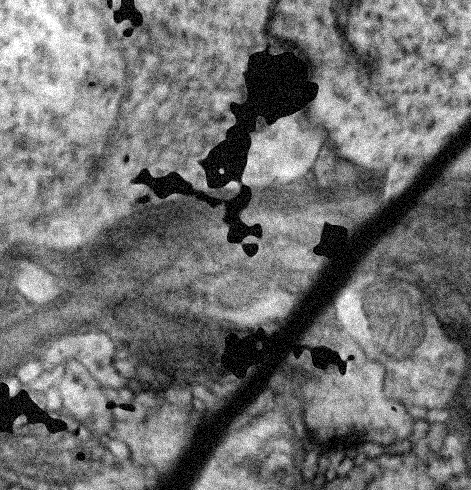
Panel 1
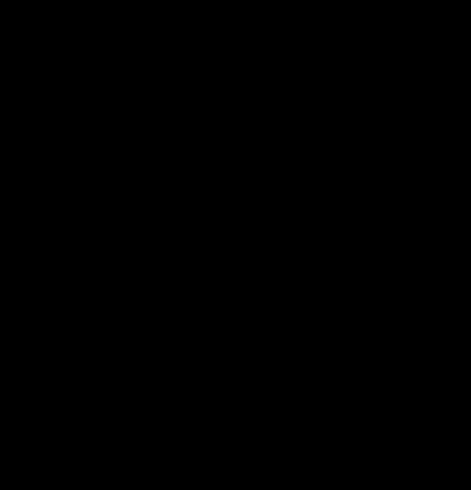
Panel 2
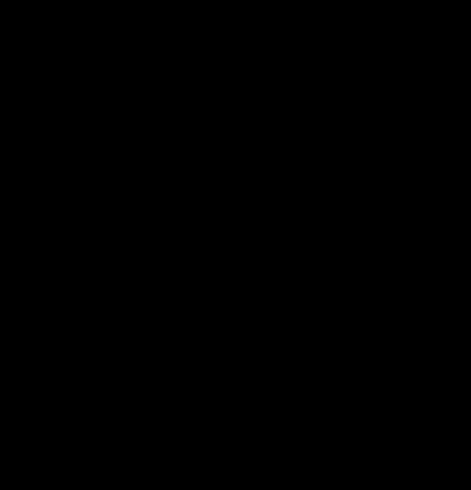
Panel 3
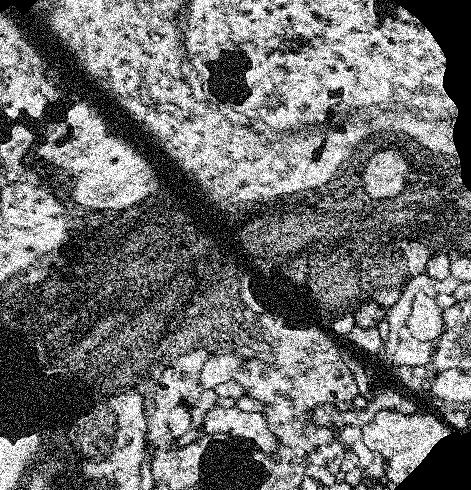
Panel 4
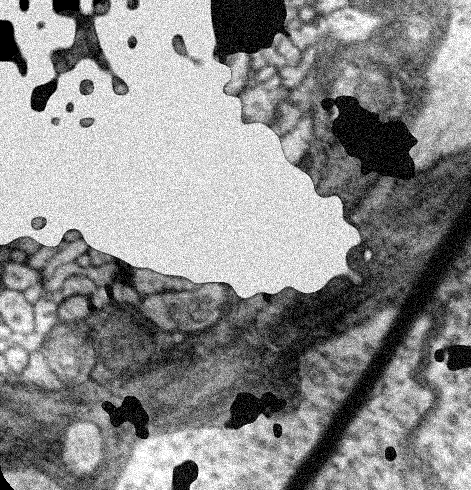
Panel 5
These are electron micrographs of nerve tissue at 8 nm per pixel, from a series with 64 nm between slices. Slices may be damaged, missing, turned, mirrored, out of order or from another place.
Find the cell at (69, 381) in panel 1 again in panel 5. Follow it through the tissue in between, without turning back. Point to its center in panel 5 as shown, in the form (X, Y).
(14, 310)

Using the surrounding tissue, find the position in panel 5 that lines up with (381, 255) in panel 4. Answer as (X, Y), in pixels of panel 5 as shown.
(76, 364)

